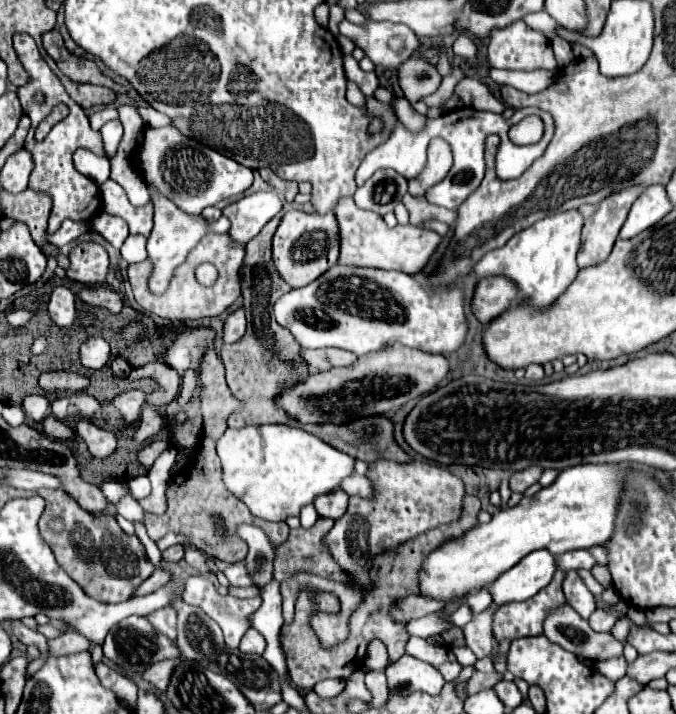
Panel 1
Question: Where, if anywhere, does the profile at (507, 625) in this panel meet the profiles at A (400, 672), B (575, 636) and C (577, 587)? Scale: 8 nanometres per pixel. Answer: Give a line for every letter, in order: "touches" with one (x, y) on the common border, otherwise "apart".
A: apart
B: touches (547, 612)
C: touches (562, 589)

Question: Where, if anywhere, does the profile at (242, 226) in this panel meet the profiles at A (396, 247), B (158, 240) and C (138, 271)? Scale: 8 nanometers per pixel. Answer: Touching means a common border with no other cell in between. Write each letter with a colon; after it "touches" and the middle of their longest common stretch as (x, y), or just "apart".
A: apart
B: touches (229, 221)
C: touches (234, 239)

